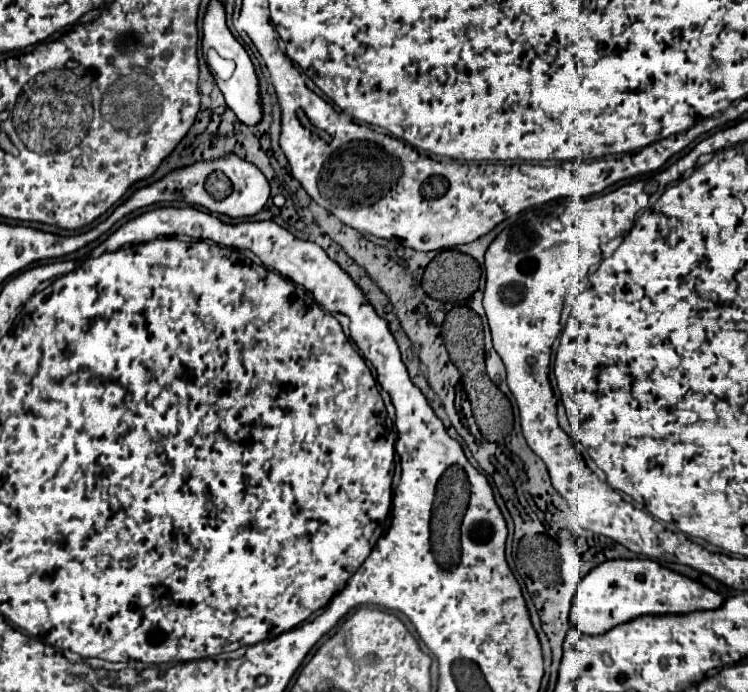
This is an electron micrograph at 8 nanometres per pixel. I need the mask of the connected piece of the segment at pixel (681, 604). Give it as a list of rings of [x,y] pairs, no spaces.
[[[639,558],[637,560],[607,560],[607,562],[599,564],[597,568],[593,568],[581,580],[575,602],[573,602],[573,610],[569,616],[569,624],[587,636],[599,636],[619,624],[639,618],[639,616],[665,616],[665,614],[689,614],[689,612],[697,612],[697,610],[717,610],[723,602],[725,602],[725,598],[721,594],[717,594],[717,592],[705,588],[703,584],[689,580],[677,572],[671,572],[653,560],[647,560],[647,558],[645,560],[639,560]]]

